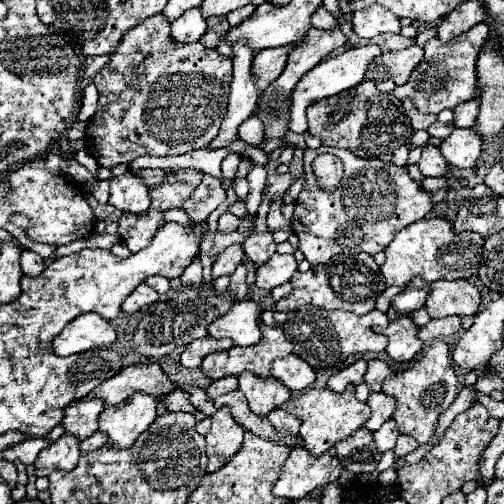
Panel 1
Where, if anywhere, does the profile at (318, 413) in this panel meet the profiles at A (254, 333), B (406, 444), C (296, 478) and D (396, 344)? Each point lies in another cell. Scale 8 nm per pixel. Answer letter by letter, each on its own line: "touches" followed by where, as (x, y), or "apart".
A: apart
B: apart
C: touches (311, 453)
D: apart

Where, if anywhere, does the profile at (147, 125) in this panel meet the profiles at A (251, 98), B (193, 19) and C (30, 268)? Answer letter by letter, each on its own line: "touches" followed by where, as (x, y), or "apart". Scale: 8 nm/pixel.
A: touches (226, 105)
B: touches (180, 41)
C: apart

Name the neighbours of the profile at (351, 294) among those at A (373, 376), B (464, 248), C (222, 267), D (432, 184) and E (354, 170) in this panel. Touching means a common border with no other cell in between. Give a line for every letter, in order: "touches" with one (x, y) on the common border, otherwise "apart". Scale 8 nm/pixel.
A: apart
B: touches (383, 275)
C: apart
D: apart
E: touches (343, 253)

